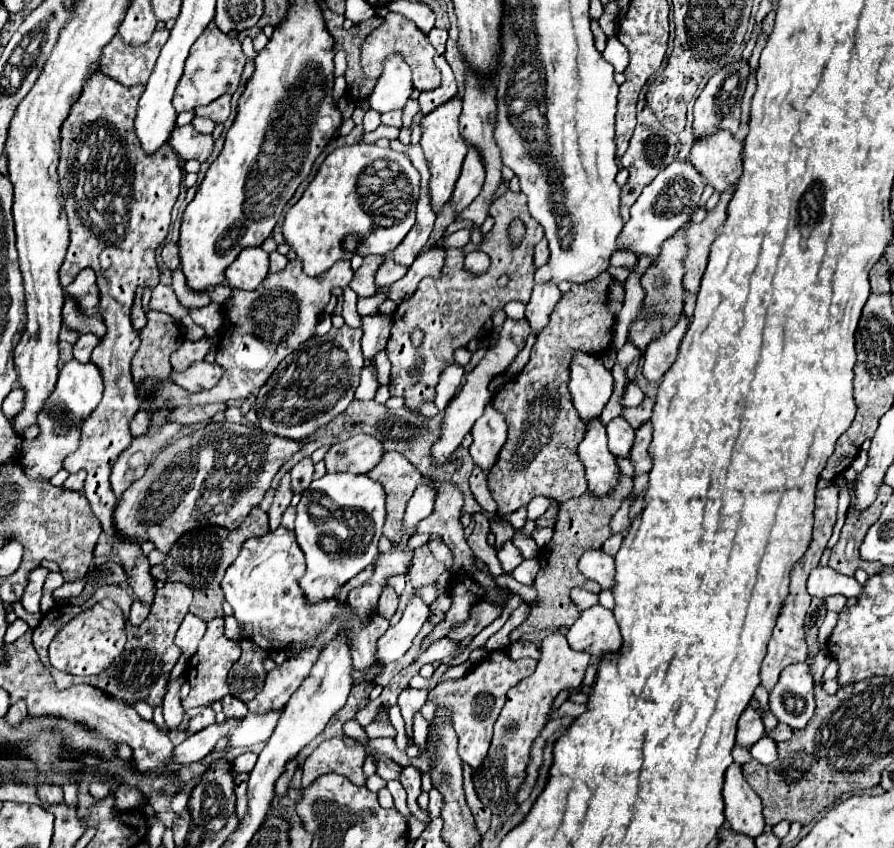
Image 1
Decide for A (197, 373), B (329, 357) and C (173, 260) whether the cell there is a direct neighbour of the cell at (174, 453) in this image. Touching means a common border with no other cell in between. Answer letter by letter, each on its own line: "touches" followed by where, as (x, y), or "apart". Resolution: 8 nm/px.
A: apart
B: touches (279, 435)
C: apart

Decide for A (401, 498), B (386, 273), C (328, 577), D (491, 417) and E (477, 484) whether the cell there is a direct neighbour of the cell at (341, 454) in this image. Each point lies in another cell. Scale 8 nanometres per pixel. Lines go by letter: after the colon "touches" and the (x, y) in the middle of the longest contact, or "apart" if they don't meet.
A: touches (377, 464)
B: apart
C: touches (347, 471)
D: apart
E: apart

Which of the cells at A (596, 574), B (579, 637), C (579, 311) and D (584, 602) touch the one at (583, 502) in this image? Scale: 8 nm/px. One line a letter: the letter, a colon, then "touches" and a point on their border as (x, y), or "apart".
A: touches (582, 573)
B: touches (575, 620)
C: touches (573, 498)
D: touches (583, 589)

